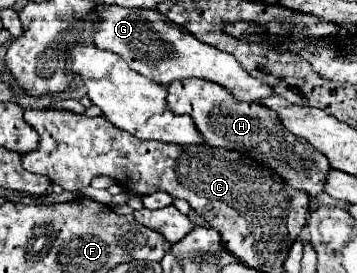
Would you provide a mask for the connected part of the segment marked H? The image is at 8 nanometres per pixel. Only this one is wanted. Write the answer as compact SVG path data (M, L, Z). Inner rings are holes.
M176 80L168 86L166 100L174 114L192 116L196 128L210 146L230 148L258 160L262 166L278 172L278 176L282 176L290 188L308 192L312 198L324 192L326 176L332 170L330 164L326 164L326 156L318 156L318 152L314 152L306 140L298 140L298 136L286 132L270 108L262 108L262 104L256 102L236 102L234 96L230 96L230 90L208 80Z

